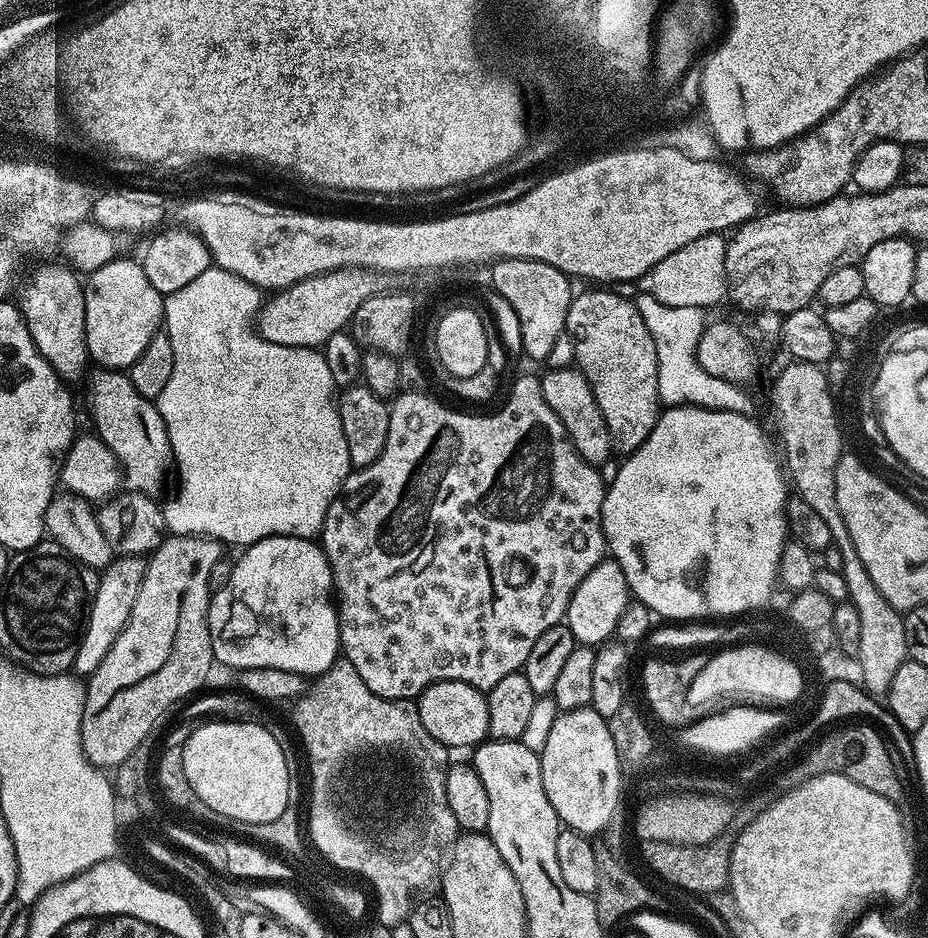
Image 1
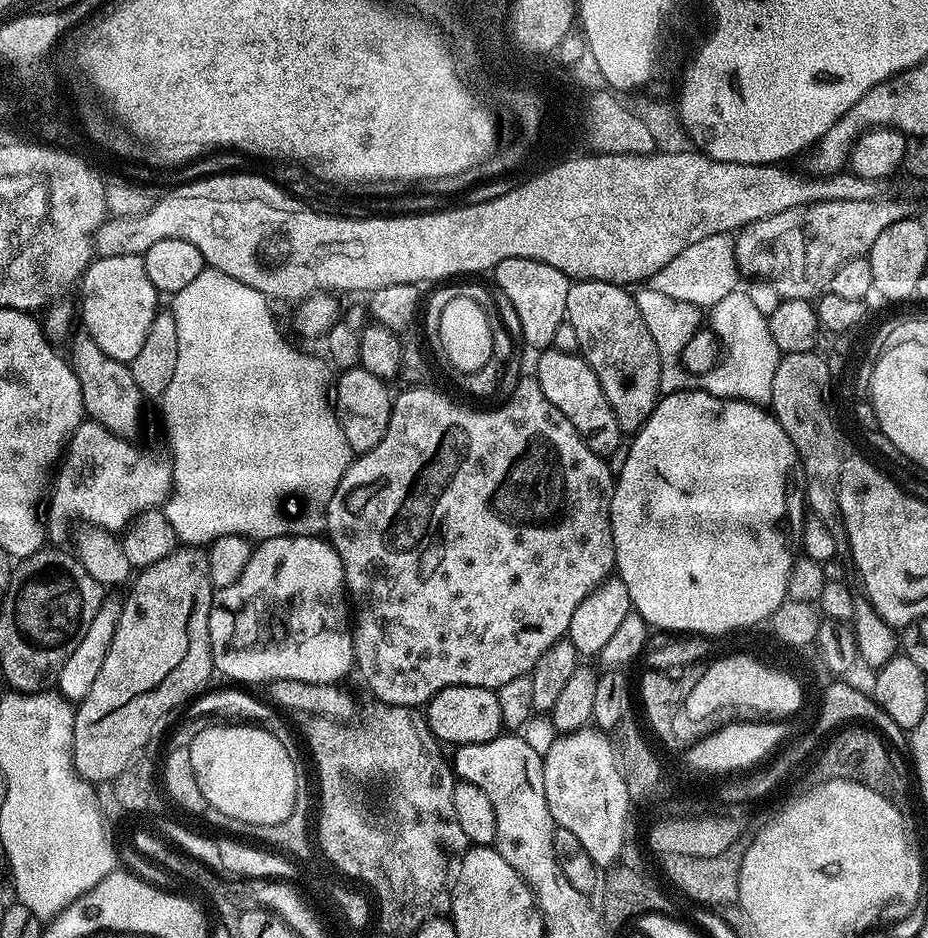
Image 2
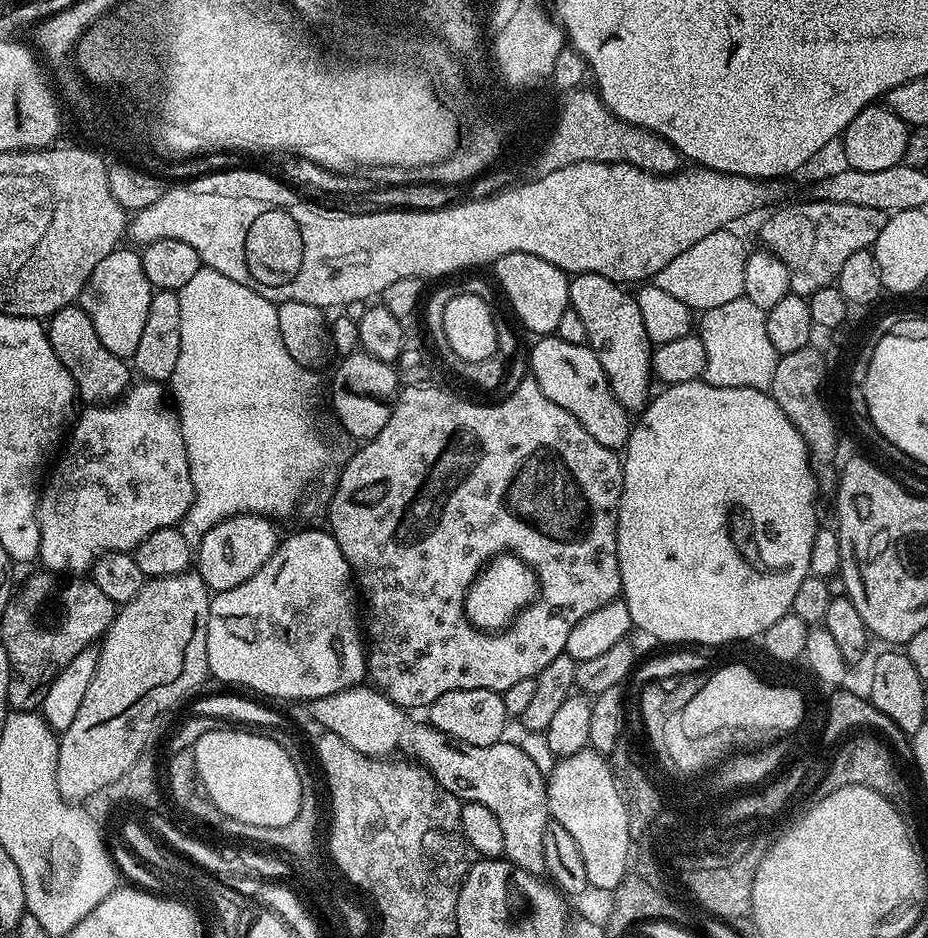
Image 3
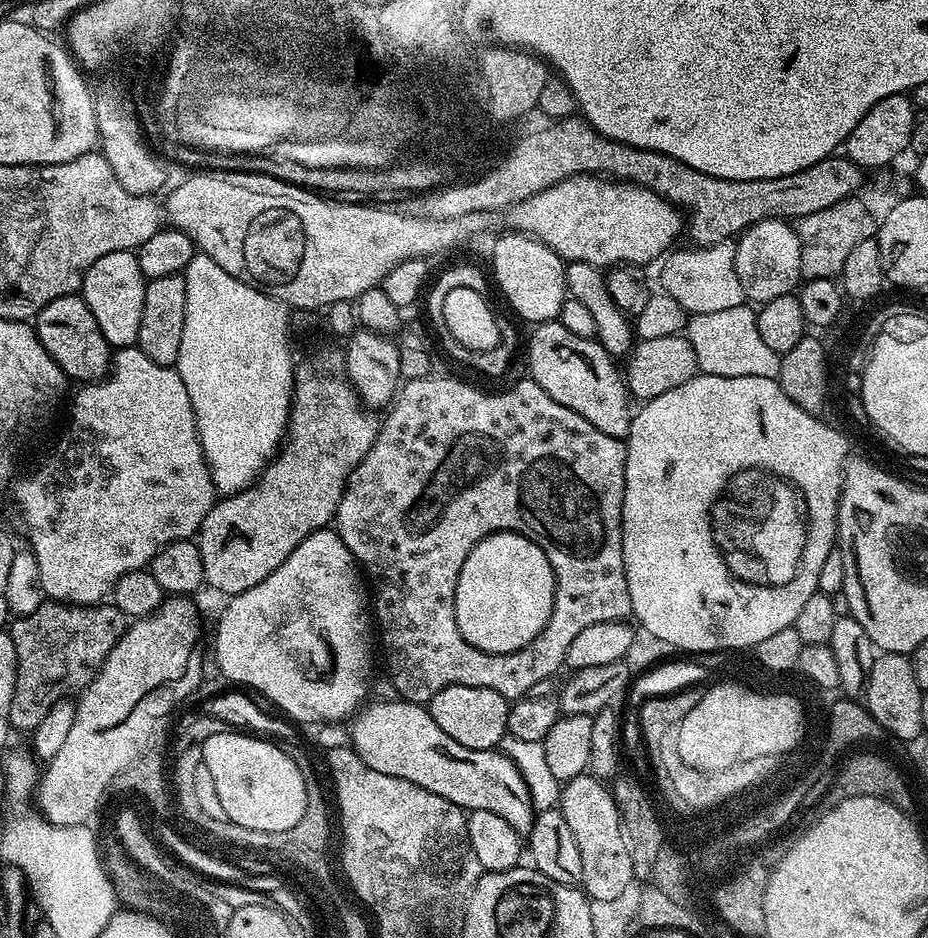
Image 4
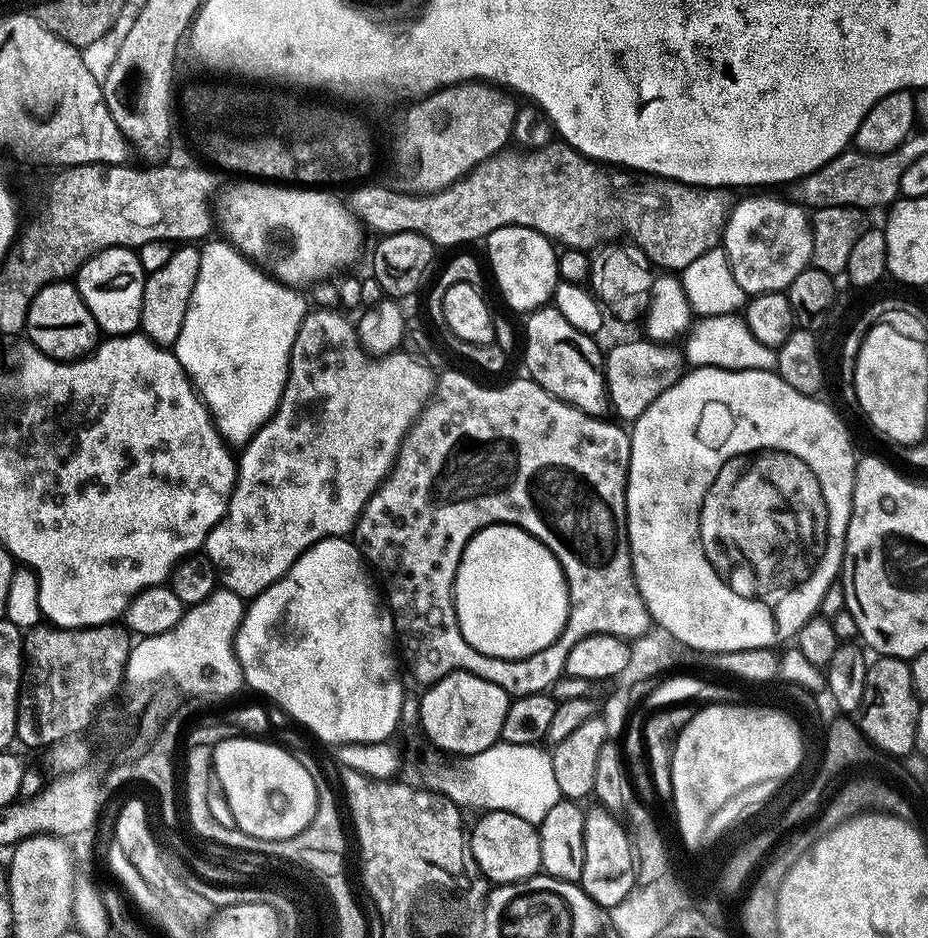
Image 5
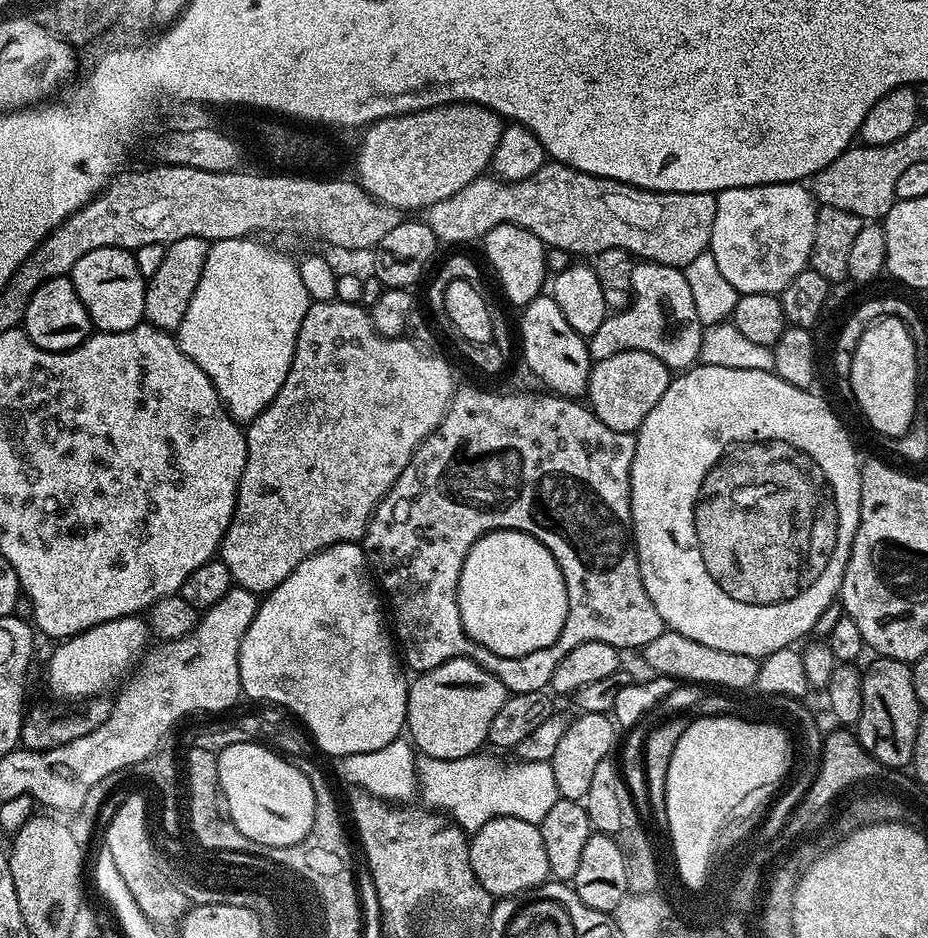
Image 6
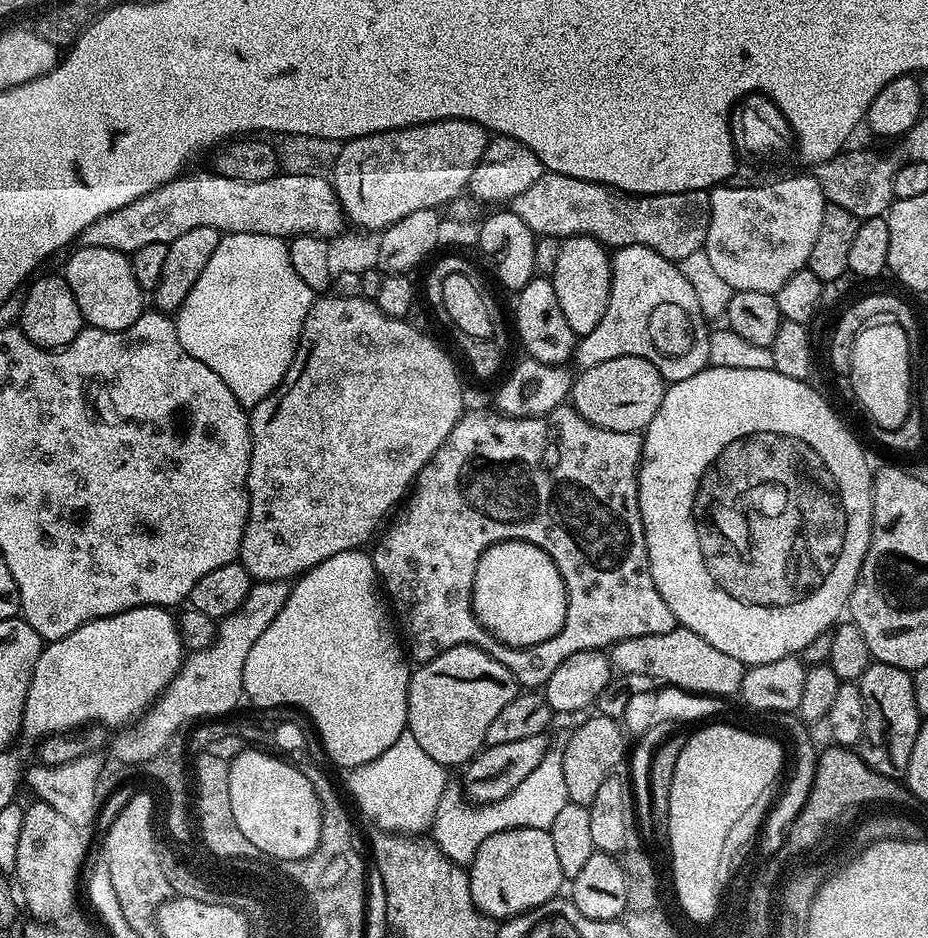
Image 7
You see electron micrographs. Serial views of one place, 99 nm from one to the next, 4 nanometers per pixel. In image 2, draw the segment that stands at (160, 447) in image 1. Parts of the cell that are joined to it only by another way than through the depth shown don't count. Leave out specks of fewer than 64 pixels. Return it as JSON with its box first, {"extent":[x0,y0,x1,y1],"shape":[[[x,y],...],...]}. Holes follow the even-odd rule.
{"extent":[70,334,146,437],"shape":[[[80,334],[74,340],[71,341],[70,363],[78,378],[78,386],[82,386],[82,402],[87,419],[97,420],[103,428],[118,436],[135,437],[135,432],[140,428],[140,407],[146,404],[146,397],[138,390],[131,367],[98,350],[98,342],[91,340],[87,334]]]}

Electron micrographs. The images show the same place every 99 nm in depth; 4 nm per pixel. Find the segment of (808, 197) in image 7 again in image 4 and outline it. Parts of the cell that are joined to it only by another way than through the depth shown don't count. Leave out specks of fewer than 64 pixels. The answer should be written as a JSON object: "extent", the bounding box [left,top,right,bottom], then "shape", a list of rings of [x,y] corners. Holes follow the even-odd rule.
{"extent":[735,220,801,305],"shape":[[[759,220],[745,228],[735,241],[736,269],[738,278],[742,282],[742,290],[749,301],[756,300],[757,305],[765,304],[779,296],[787,296],[797,291],[801,283],[800,275],[800,239],[796,236],[796,229],[787,220]]]}

